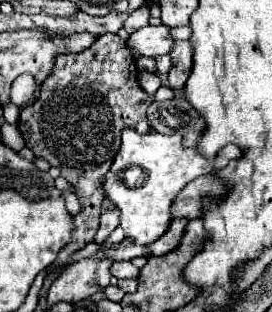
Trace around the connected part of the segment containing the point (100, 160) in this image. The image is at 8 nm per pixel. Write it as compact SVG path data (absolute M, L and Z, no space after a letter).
M103 34L91 48L79 54L59 56L53 72L41 84L37 102L21 108L19 130L27 148L61 170L61 176L75 186L75 194L83 206L83 210L73 218L73 242L59 252L49 274L59 272L73 252L95 240L105 200L103 180L113 164L117 148L121 146L123 128L129 126L139 134L151 130L145 112L153 102L153 96L141 90L137 76L135 60L131 76L131 52L125 48L123 40L117 34Z

